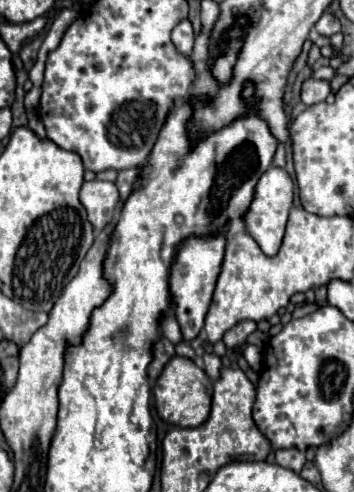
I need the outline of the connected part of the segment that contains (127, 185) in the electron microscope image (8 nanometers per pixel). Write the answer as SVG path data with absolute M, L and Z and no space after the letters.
M130 168L130 170L124 170L124 172L118 174L116 186L118 186L118 192L120 192L120 204L128 198L128 194L130 194L130 190L132 190L132 184L134 184L136 176L138 176L138 168Z

